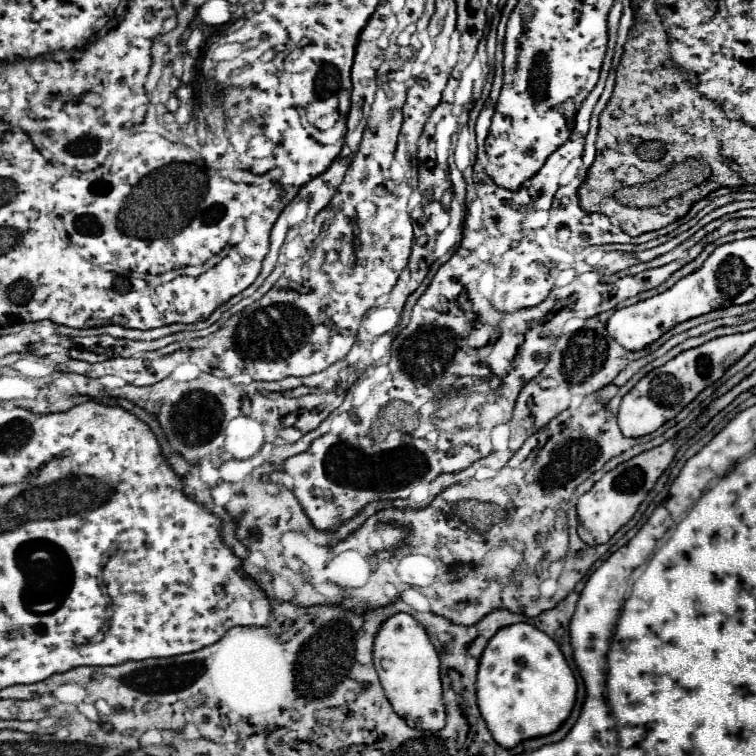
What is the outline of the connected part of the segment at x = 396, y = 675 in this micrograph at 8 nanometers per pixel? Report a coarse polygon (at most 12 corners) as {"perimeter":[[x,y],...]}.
{"perimeter":[[408,613],[382,621],[374,667],[414,729],[446,723],[440,659]]}

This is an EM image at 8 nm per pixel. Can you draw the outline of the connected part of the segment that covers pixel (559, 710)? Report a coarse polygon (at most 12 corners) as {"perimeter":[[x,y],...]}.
{"perimeter":[[496,631],[476,675],[498,741],[556,731],[576,701],[558,643]]}

